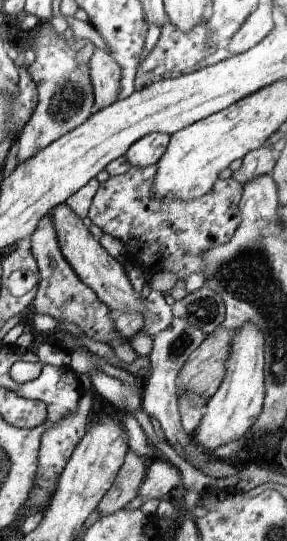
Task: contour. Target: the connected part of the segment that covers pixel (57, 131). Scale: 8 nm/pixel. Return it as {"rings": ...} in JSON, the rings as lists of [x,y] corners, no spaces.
{"rings":[[[50,21],[40,22],[25,36],[25,41],[36,52],[36,61],[28,66],[28,72],[38,90],[38,106],[16,138],[19,164],[86,122],[94,114],[95,104],[89,66],[79,68],[74,64],[76,53],[70,51],[70,43],[62,35],[56,34]]]}

